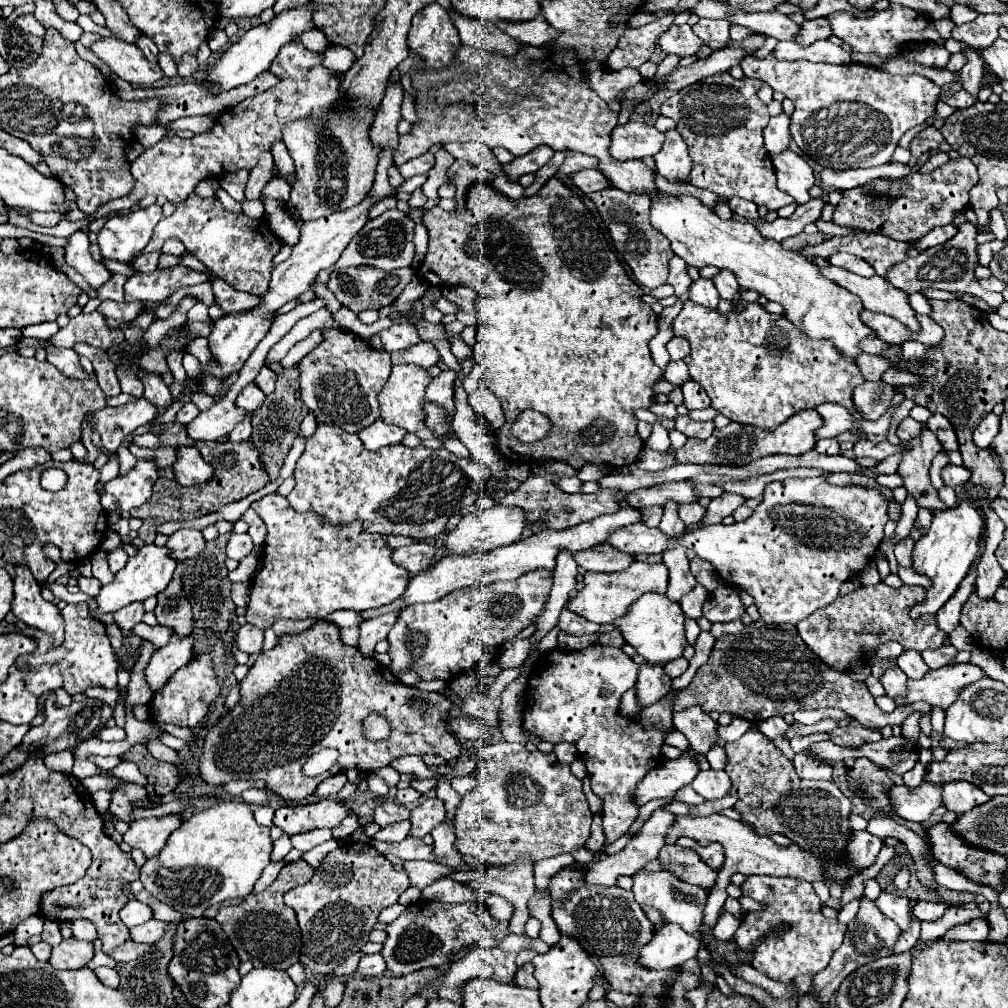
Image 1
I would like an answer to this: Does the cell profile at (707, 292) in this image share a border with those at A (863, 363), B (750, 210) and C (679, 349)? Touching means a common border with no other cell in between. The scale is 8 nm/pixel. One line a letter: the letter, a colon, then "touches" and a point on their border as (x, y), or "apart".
A: apart
B: apart
C: apart

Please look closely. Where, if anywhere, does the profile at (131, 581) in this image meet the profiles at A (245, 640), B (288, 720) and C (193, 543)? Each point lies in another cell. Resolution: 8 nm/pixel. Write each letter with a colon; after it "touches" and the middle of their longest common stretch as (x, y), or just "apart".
A: apart
B: apart
C: touches (170, 553)

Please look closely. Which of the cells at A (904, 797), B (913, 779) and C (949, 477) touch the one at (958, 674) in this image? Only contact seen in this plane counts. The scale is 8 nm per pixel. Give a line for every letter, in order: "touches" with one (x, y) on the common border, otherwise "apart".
A: apart
B: apart
C: apart

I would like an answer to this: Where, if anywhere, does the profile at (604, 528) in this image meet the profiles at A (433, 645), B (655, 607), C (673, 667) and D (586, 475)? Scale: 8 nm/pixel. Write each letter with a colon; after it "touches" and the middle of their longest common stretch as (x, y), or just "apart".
A: touches (479, 583)
B: apart
C: apart
D: apart

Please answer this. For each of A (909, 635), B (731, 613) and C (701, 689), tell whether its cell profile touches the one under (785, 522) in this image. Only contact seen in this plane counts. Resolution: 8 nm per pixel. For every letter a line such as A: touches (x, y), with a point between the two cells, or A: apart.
A: touches (816, 610)
B: touches (730, 585)
C: touches (777, 623)

